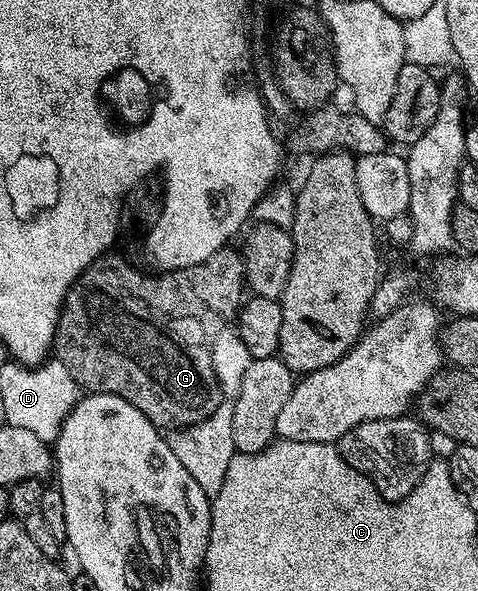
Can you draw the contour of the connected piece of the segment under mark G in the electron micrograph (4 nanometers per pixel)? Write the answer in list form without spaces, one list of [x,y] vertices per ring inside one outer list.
[[[224,248],[213,252],[213,256],[209,256],[209,260],[196,266],[166,272],[147,272],[151,274],[142,274],[137,267],[130,266],[123,258],[99,257],[92,266],[85,268],[85,272],[81,272],[79,279],[72,284],[65,296],[63,311],[59,314],[59,327],[55,329],[54,357],[61,364],[65,364],[65,368],[69,368],[73,380],[77,380],[77,384],[84,391],[93,394],[112,394],[121,396],[121,400],[129,400],[129,404],[133,404],[133,408],[141,408],[141,412],[145,412],[145,416],[149,416],[152,424],[164,432],[182,430],[184,427],[197,425],[199,421],[205,420],[214,413],[221,399],[218,375],[213,368],[214,338],[219,336],[223,330],[228,329],[230,322],[227,321],[230,318],[232,321],[236,317],[241,306],[241,299],[245,294],[243,259],[238,249],[231,249]]]

